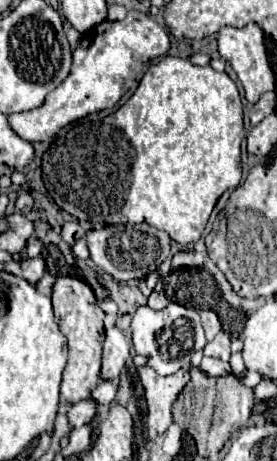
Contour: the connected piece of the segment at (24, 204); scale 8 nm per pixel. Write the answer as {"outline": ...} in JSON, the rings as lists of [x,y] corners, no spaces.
{"outline":[[[27,190],[19,192],[19,196],[17,196],[17,210],[23,212],[23,214],[29,214],[31,208],[33,208],[33,198],[31,198],[31,194],[29,194]]]}

